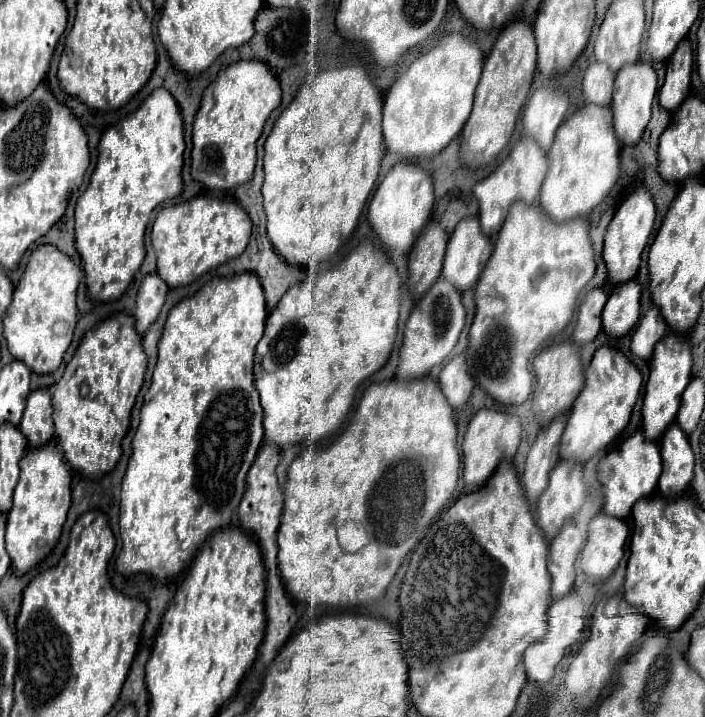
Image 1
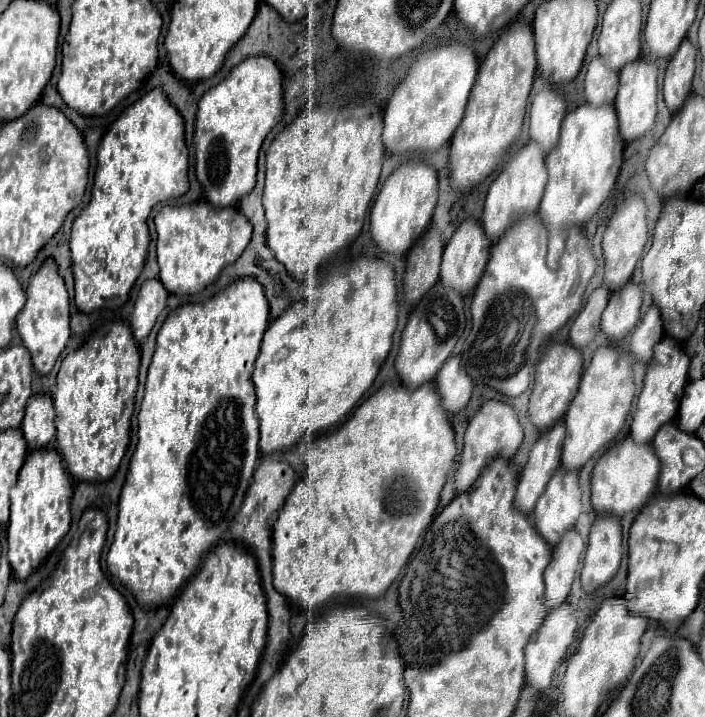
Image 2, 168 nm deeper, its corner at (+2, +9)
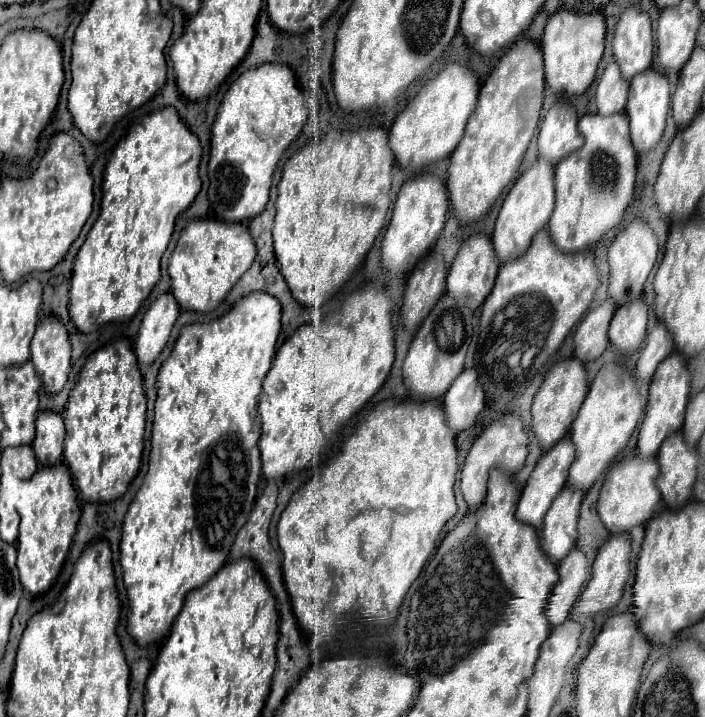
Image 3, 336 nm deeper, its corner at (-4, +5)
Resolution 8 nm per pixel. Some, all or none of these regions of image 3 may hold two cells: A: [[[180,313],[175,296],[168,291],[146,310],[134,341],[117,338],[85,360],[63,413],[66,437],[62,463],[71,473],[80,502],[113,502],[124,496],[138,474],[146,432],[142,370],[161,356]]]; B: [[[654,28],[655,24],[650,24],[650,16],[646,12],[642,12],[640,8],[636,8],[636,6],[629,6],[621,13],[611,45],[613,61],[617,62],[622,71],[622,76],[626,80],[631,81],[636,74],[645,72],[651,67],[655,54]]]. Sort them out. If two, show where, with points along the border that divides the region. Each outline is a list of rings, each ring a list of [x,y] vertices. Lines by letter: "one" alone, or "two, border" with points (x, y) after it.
A: two, border (132, 341), (131, 344), (136, 363), (142, 369)
B: one

